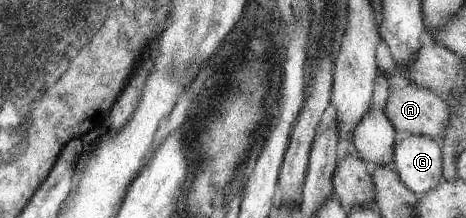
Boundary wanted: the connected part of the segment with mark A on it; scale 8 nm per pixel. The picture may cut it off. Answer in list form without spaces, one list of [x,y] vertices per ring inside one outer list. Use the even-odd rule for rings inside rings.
[[[394,81],[389,88],[388,103],[383,111],[390,117],[391,123],[398,132],[410,132],[413,135],[424,135],[431,139],[443,141],[444,129],[448,127],[449,102],[428,89],[420,87],[414,81]]]

